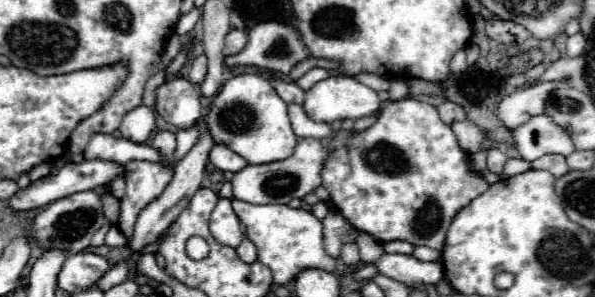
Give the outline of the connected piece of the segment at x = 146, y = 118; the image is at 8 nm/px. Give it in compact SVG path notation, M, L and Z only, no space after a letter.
M138 106L130 112L126 112L126 116L122 118L122 124L120 124L118 130L120 130L122 138L142 144L150 138L154 128L156 128L156 114L152 112L152 108Z

